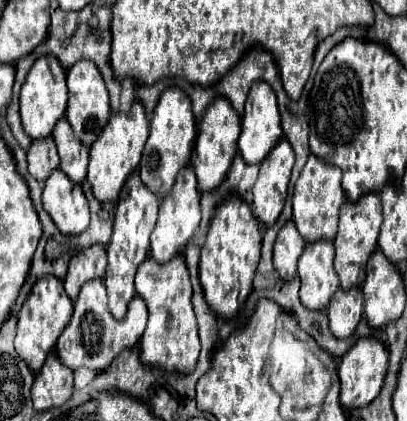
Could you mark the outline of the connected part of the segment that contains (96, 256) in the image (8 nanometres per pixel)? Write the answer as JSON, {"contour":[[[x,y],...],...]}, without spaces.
{"contour":[[[94,243],[80,253],[76,253],[68,263],[68,273],[64,277],[64,287],[68,297],[74,301],[80,287],[96,277],[104,277],[106,271],[106,247],[100,243]]]}

